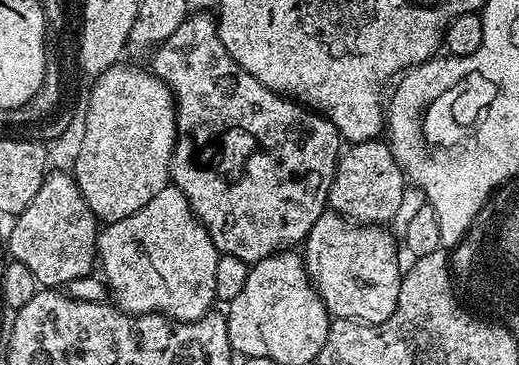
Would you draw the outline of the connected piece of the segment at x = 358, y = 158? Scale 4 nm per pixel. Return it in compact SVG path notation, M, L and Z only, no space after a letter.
M376 138L360 144L350 145L340 155L335 166L335 177L327 195L330 211L338 212L340 216L356 224L386 225L397 213L405 187L403 167L391 152L390 143Z

